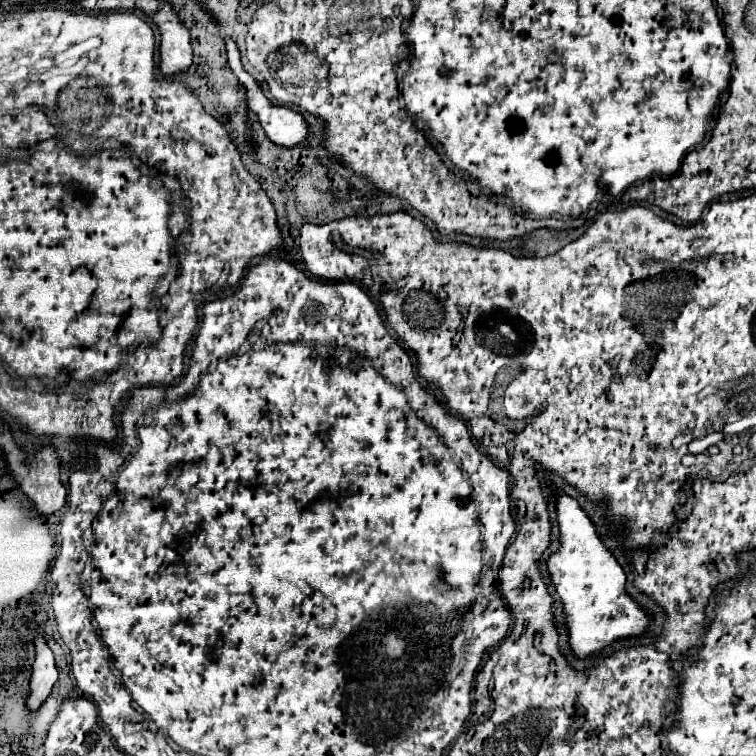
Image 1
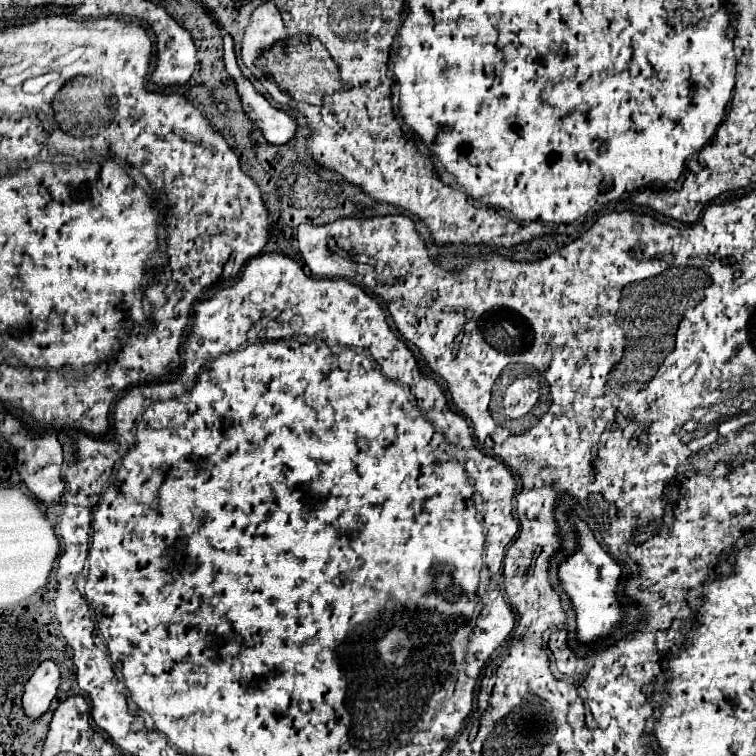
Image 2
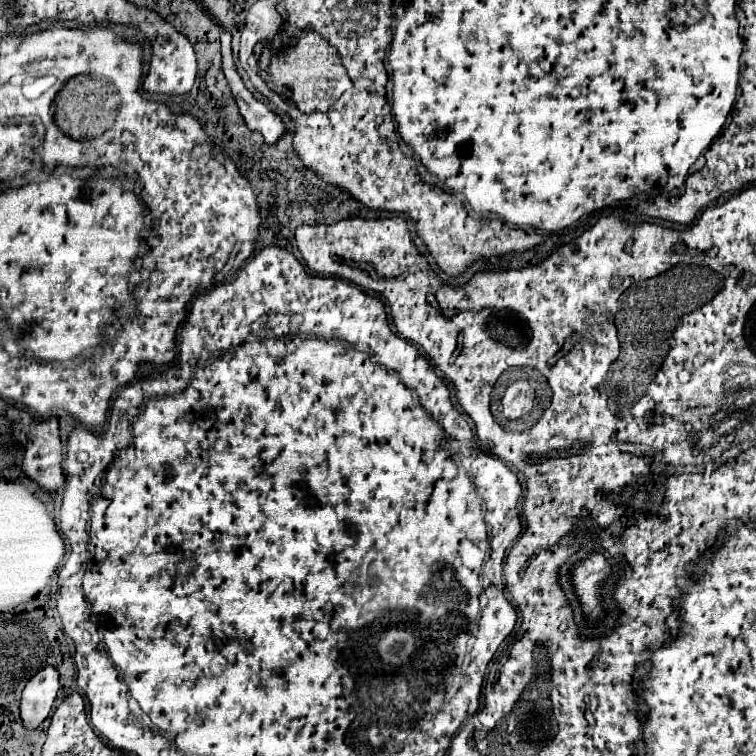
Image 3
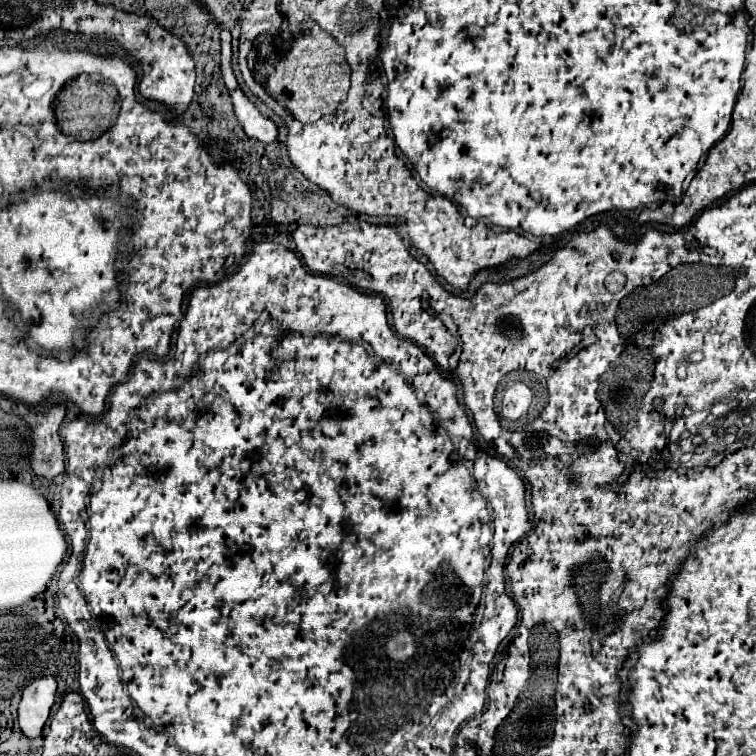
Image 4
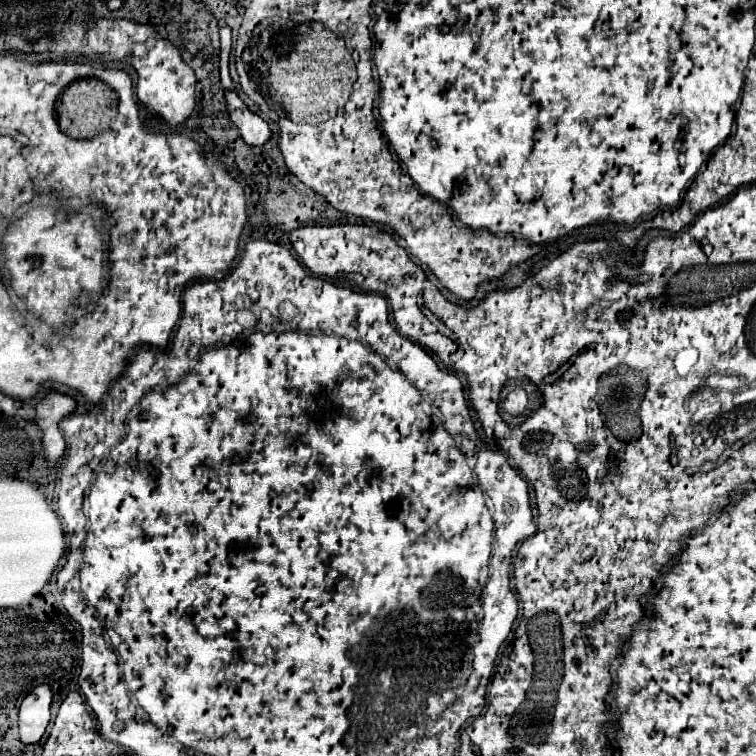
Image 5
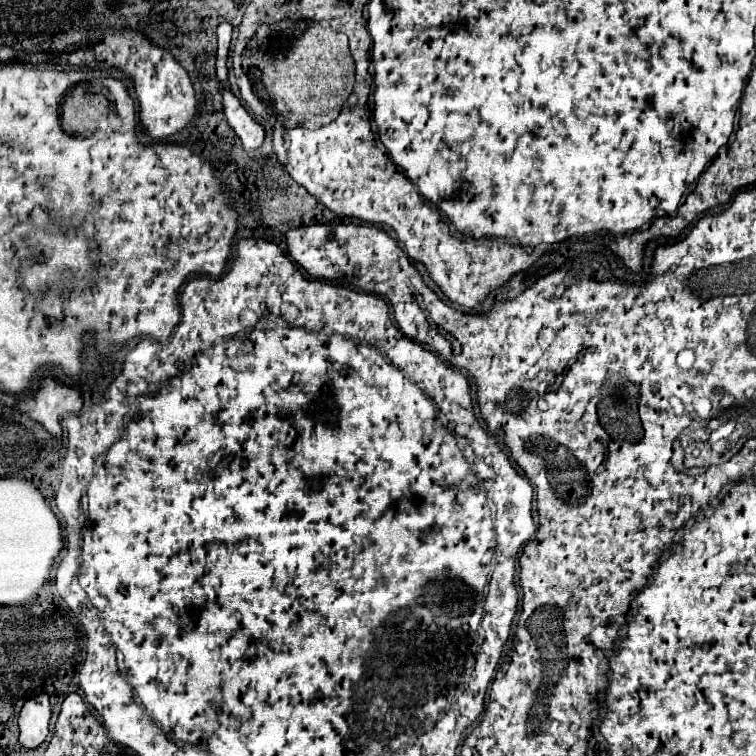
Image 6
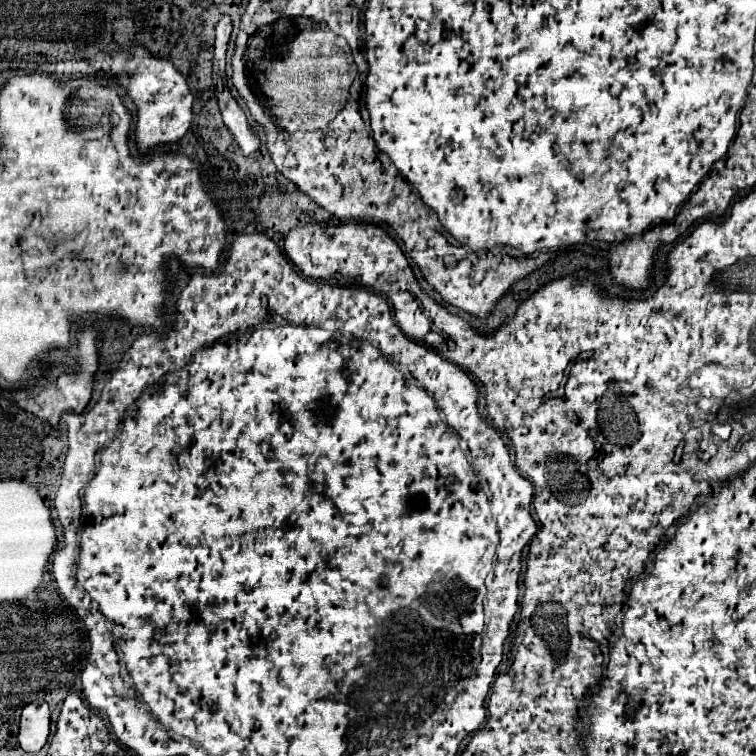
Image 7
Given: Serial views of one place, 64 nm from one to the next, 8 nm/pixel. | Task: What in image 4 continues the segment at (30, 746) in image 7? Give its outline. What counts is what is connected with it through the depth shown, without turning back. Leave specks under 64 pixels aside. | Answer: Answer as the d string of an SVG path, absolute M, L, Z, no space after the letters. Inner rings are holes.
M44 676L34 680L22 694L18 708L18 724L26 738L38 738L50 716L52 704L56 698L56 680L54 676Z

